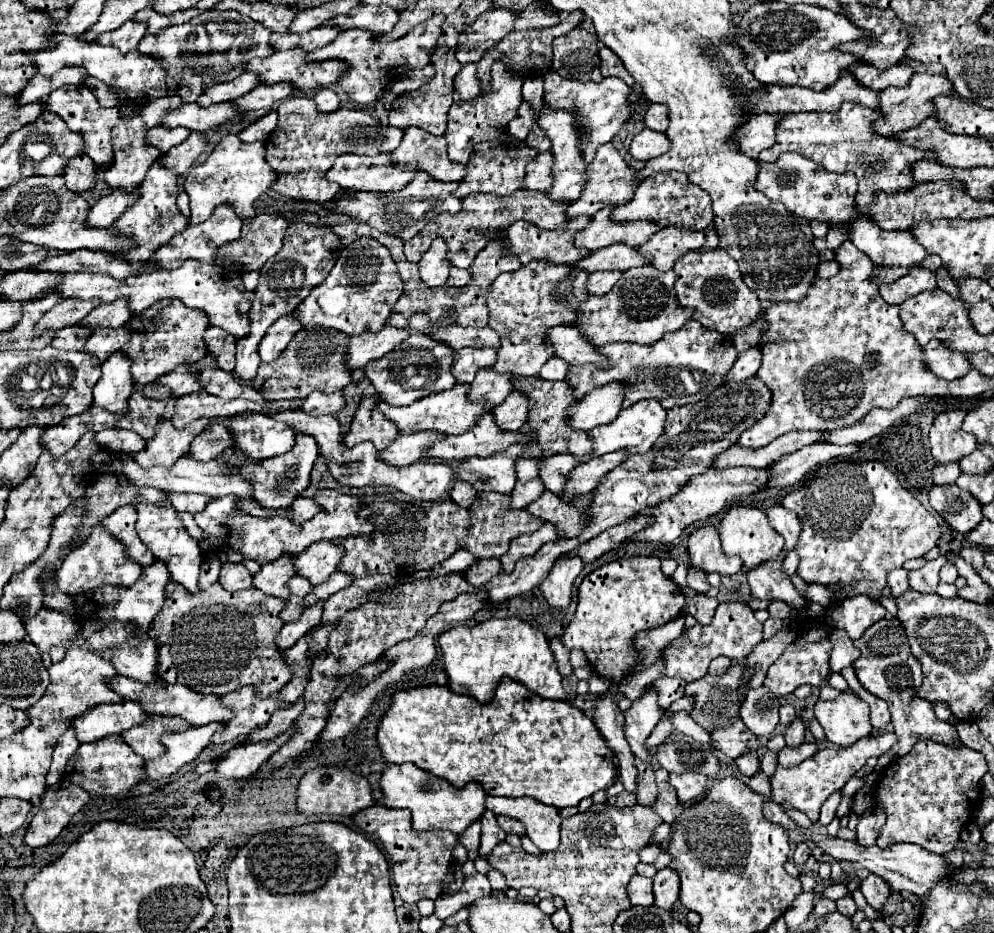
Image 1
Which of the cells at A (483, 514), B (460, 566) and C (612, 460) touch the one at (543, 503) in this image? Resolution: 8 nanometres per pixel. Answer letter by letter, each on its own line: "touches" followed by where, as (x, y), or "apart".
A: touches (534, 515)
B: apart
C: touches (564, 501)

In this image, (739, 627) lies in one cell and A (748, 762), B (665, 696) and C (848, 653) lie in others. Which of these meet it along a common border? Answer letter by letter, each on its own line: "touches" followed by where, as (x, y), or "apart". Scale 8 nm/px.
A: apart
B: touches (675, 676)
C: apart

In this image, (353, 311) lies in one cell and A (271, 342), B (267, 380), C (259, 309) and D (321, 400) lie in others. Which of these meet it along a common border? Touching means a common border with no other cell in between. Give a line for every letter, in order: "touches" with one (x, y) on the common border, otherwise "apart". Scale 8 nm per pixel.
A: touches (297, 320)
B: touches (337, 330)
C: touches (319, 283)
D: apart

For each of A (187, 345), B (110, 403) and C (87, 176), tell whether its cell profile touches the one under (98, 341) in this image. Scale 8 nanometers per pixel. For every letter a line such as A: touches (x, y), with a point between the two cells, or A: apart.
A: touches (126, 342)
B: touches (110, 356)
C: apart

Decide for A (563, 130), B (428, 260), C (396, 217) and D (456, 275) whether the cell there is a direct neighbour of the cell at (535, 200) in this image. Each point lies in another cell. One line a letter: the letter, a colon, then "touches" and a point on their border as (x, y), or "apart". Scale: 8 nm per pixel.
A: touches (556, 200)
B: touches (446, 250)
C: touches (433, 217)
D: touches (459, 267)

